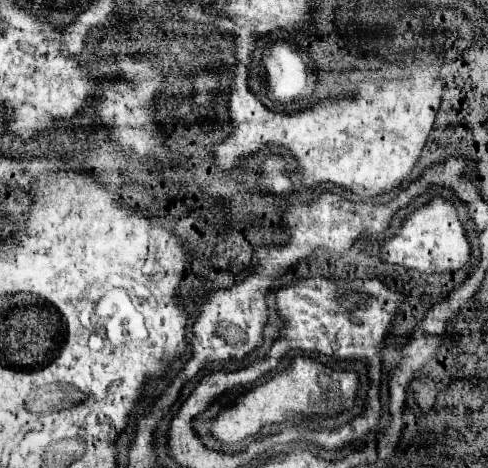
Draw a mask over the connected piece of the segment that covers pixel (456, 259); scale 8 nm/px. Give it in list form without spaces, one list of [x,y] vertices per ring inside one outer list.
[[[435,198],[427,206],[415,210],[403,224],[401,232],[387,240],[381,248],[373,246],[373,254],[379,254],[379,258],[399,264],[405,268],[415,268],[421,272],[453,272],[457,268],[463,268],[469,262],[469,242],[465,238],[463,226],[459,224],[455,204]]]

